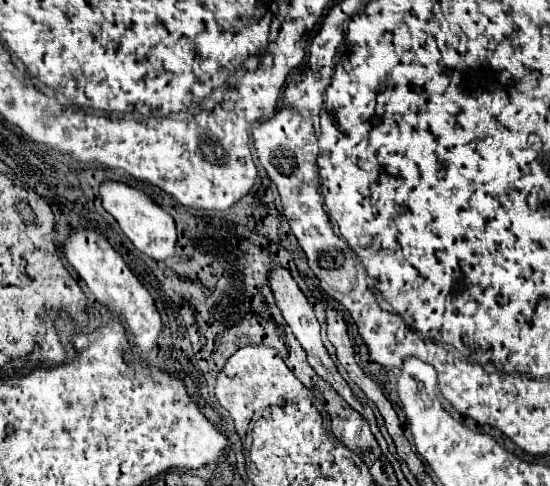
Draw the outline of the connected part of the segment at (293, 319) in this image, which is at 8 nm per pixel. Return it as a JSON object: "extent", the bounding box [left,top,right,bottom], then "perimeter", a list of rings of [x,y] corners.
{"extent":[270,266,364,412],"perimeter":[[[274,266],[274,270],[270,272],[270,286],[272,286],[276,304],[278,304],[280,312],[282,312],[282,316],[284,316],[286,324],[292,328],[296,340],[298,340],[298,342],[302,344],[302,348],[306,350],[310,366],[316,370],[316,374],[318,374],[320,378],[324,378],[326,382],[330,382],[332,388],[334,388],[354,410],[362,412],[362,410],[364,410],[364,404],[354,396],[354,392],[350,390],[350,386],[346,384],[346,380],[340,376],[340,372],[336,370],[334,362],[330,360],[330,354],[328,354],[328,350],[326,350],[326,346],[322,344],[322,338],[320,338],[320,324],[318,324],[318,320],[316,320],[316,316],[314,316],[314,310],[312,310],[310,302],[306,300],[306,296],[302,294],[302,290],[298,288],[298,284],[294,282],[294,278],[290,276],[290,272],[284,270],[282,266]]]}

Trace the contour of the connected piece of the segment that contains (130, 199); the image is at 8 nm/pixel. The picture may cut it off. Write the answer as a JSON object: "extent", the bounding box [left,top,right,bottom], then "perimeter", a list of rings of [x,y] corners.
{"extent":[100,182,176,260],"perimeter":[[[104,182],[100,186],[100,198],[102,198],[104,210],[114,216],[120,230],[130,238],[130,242],[140,252],[144,252],[146,256],[150,256],[154,260],[166,260],[166,258],[174,256],[174,246],[176,246],[174,220],[168,212],[164,212],[160,206],[156,206],[142,190],[130,188],[122,182]]]}

